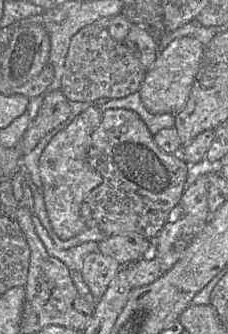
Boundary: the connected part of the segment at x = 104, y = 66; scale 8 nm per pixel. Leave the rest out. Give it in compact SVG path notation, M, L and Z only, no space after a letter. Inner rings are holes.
M91 24L79 30L70 41L60 90L69 102L124 98L140 90L146 73L138 55L124 42L113 39L108 29Z

